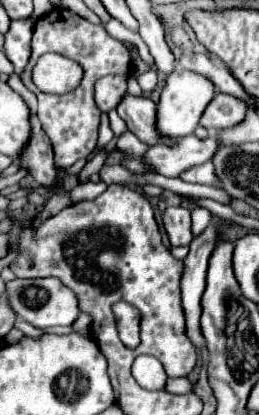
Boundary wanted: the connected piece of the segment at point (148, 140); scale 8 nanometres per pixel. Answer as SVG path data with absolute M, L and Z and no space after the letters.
M126 95L124 101L120 101L120 105L116 107L116 111L126 121L128 131L134 133L146 145L172 145L174 139L160 137L156 129L156 105L152 99Z

